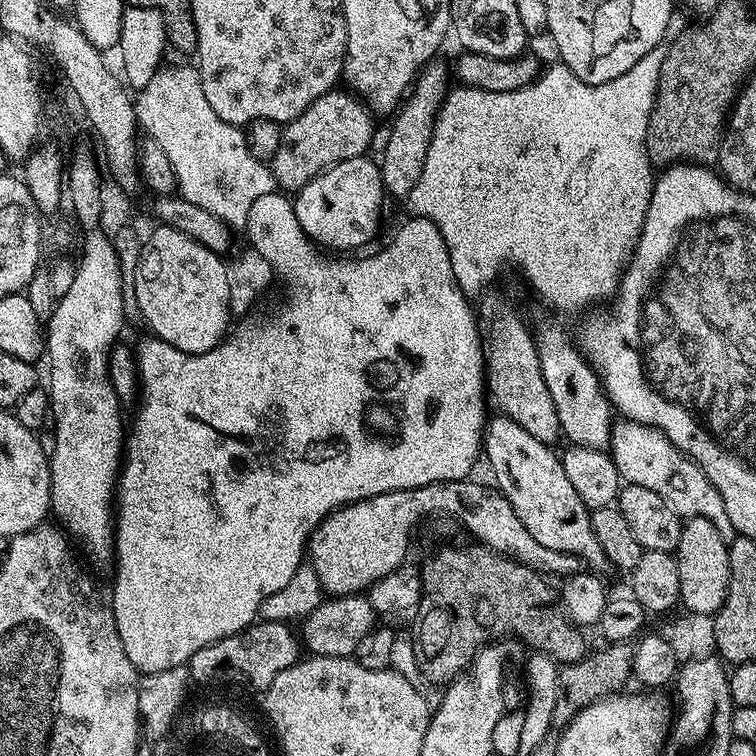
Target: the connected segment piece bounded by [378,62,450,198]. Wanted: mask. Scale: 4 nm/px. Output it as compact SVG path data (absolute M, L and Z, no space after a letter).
M432 62L417 75L406 101L391 121L392 129L388 132L388 141L384 144L384 157L379 157L380 177L384 183L385 193L389 197L407 198L410 190L418 186L418 178L422 178L422 166L426 166L426 154L430 150L430 138L434 138L436 116L444 105L450 91L450 68L444 64Z

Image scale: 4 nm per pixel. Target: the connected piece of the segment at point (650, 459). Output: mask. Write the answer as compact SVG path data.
M617 419L612 425L612 442L610 455L620 471L624 484L646 486L646 490L654 490L659 494L681 518L701 516L718 528L718 534L726 541L733 539L732 523L726 518L726 505L722 503L722 494L702 474L702 470L683 452L678 450L656 428L639 424L633 420Z

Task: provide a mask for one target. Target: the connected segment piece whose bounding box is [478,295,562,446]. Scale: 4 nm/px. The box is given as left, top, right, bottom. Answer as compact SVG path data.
M485 295L481 302L480 308L478 304L478 320L486 329L486 388L496 399L496 404L503 415L508 416L518 426L522 426L522 430L526 430L530 434L534 434L534 438L538 438L538 442L549 446L555 445L556 439L561 439L562 433L560 423L558 422L558 410L554 410L554 398L550 398L550 389L546 387L546 378L542 378L542 362L538 362L538 350L536 343L532 340L532 333L529 325L503 300L500 296Z

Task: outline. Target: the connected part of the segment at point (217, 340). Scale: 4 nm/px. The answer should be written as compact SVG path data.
M156 226L146 236L134 274L134 289L142 321L155 339L165 340L188 356L197 356L214 350L229 335L228 323L234 315L224 259L182 234L182 230Z

